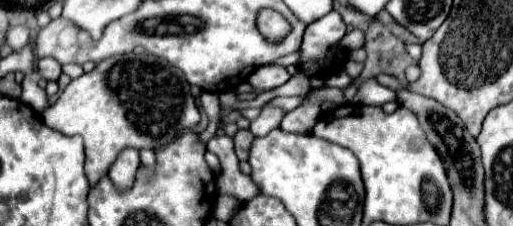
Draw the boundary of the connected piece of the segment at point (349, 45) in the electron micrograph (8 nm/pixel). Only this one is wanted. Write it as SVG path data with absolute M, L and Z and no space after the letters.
M359 29L347 33L347 35L341 39L341 47L345 47L345 49L359 49L359 47L363 47L363 43L365 43L365 35L363 35L363 31L359 31Z

